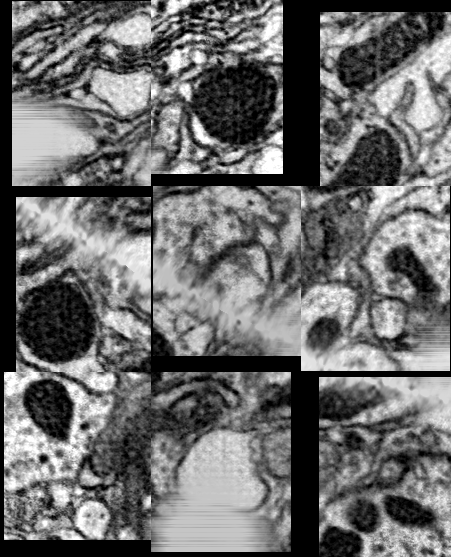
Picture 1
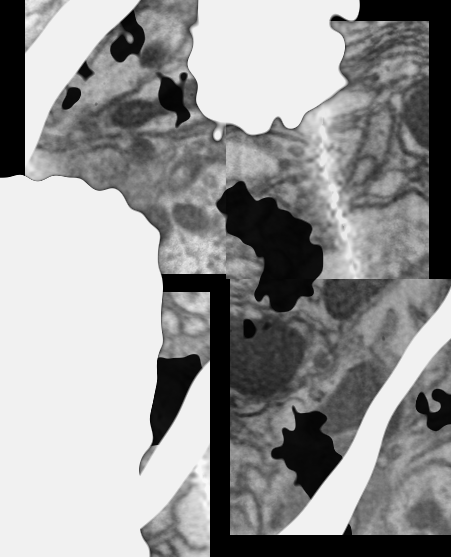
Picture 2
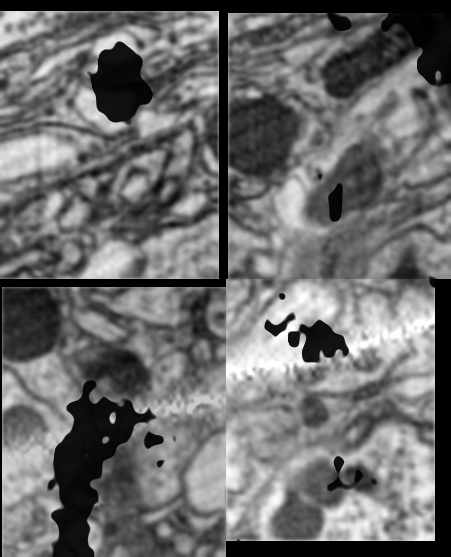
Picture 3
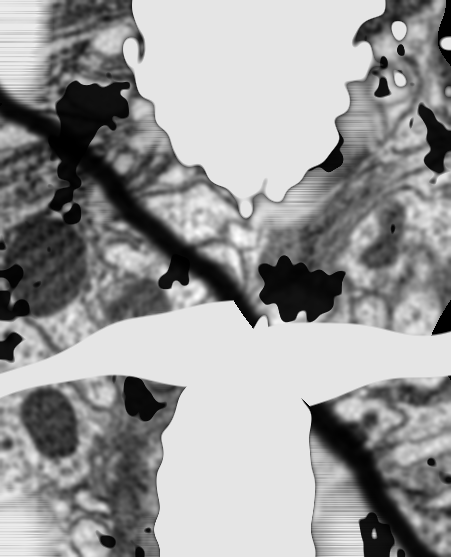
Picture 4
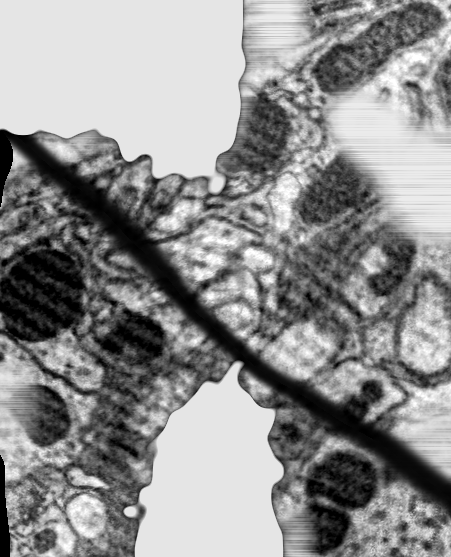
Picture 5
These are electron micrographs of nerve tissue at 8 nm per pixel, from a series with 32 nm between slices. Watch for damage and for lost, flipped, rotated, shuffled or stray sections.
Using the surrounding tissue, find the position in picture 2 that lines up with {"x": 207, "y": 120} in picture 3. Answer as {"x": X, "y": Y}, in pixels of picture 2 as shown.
{"x": 405, "y": 99}

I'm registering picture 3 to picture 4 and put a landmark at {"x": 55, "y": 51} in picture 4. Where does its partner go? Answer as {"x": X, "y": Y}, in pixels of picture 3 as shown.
{"x": 59, "y": 62}

